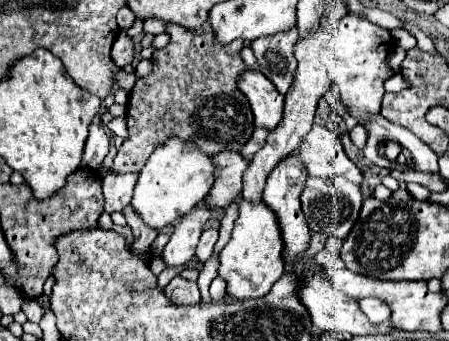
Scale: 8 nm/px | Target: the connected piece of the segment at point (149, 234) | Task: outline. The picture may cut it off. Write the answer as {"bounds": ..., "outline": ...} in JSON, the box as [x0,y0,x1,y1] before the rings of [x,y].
{"bounds":[123,205,157,257],"outline":[[[131,205],[123,207],[123,215],[125,215],[127,225],[131,227],[131,231],[133,231],[133,235],[135,235],[135,241],[133,241],[131,249],[133,249],[135,253],[139,253],[139,255],[145,255],[145,257],[147,257],[149,247],[151,247],[153,239],[157,237],[157,231],[155,231],[155,229],[151,229],[151,227],[147,227],[147,225],[141,221],[139,213],[135,213],[135,209],[133,209]]]}

